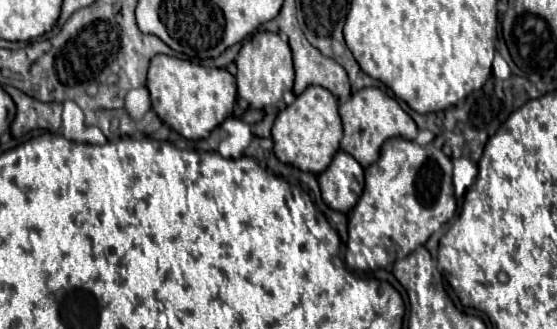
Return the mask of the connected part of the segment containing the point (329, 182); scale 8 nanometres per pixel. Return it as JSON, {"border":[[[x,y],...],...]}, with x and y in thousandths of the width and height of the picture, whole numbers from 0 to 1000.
{"border":[[[609,456],[591,511],[573,529],[573,565],[580,608],[598,638],[623,650],[652,584],[652,511],[630,468]]]}

